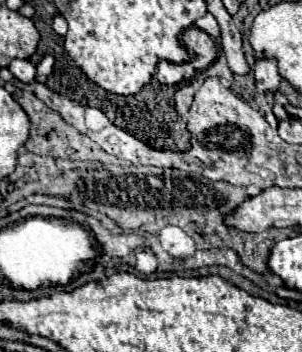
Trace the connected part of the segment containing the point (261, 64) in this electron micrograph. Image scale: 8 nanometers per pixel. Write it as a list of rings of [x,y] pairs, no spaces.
[[[259,60],[253,68],[253,76],[255,76],[255,90],[259,94],[269,94],[269,92],[273,94],[281,84],[275,60]]]

